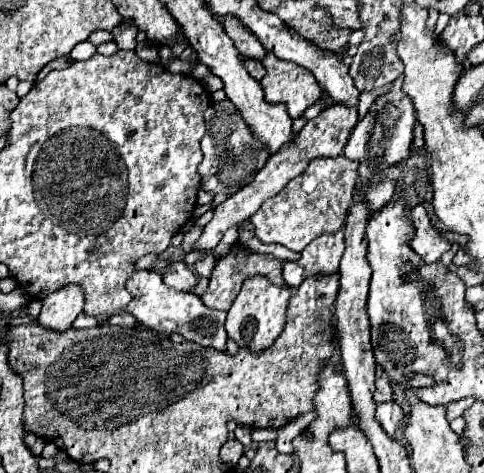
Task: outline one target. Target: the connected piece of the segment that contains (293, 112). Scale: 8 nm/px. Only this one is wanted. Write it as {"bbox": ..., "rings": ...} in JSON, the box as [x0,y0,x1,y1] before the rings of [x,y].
{"bbox":[260,51,322,119],"rings":[[[272,51],[266,53],[262,65],[266,67],[266,75],[260,85],[266,99],[284,103],[292,119],[302,117],[302,113],[320,99],[322,89],[308,69],[290,61],[280,61]]]}

